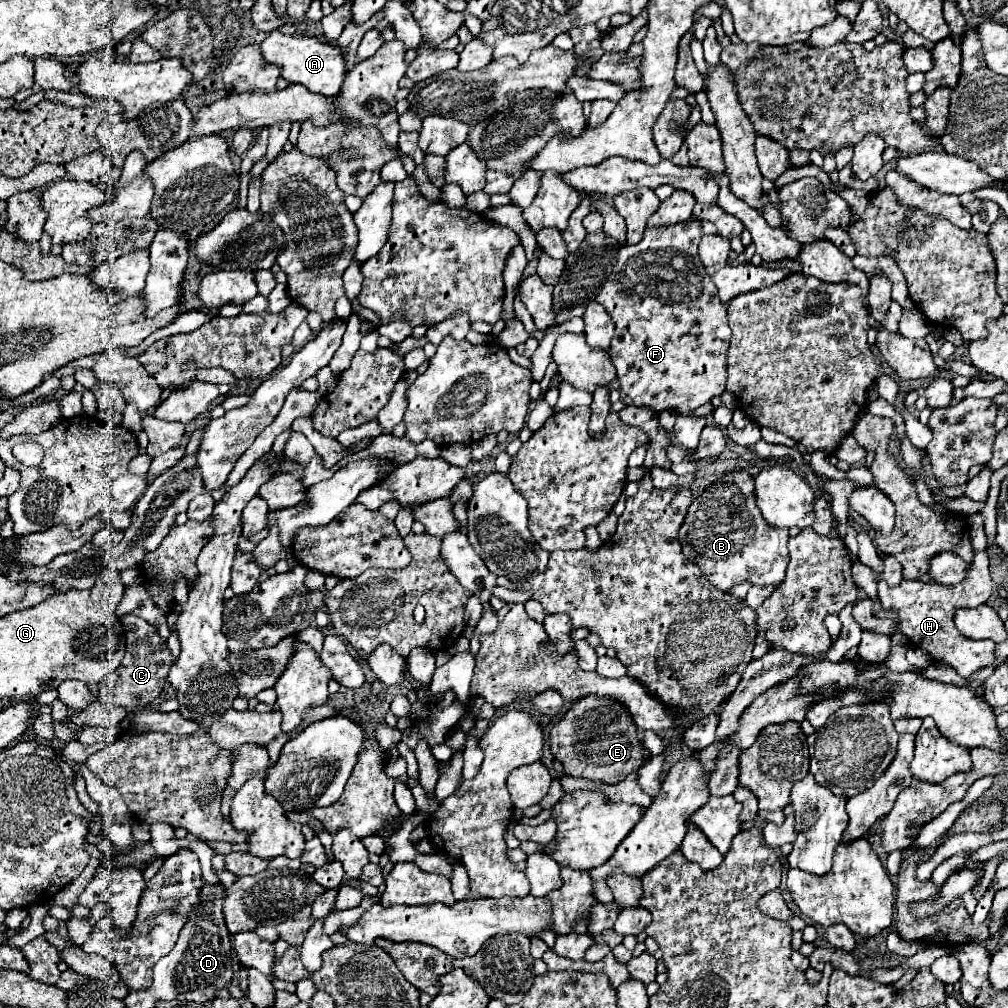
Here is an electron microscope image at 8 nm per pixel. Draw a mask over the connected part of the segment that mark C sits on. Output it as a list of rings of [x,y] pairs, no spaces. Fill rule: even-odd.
[[[128,613],[120,621],[126,631],[126,655],[120,667],[98,683],[98,689],[100,689],[100,701],[106,707],[112,707],[114,703],[122,705],[126,711],[134,711],[136,707],[142,707],[148,701],[152,701],[162,691],[164,679],[168,677],[168,671],[172,667],[172,655],[168,645],[162,643],[162,639],[158,637],[156,629],[148,625],[144,619],[136,617],[134,613]]]

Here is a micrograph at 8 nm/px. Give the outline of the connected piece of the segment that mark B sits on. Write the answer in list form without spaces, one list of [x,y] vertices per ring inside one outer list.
[[[730,471],[698,495],[678,531],[682,553],[700,567],[716,589],[728,591],[744,581],[766,587],[778,585],[788,567],[788,529],[770,527],[754,503],[754,481],[748,471]]]

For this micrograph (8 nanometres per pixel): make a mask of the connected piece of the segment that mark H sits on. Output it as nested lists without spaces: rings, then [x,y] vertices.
[[[858,529],[856,533],[858,541],[858,560],[865,565],[872,567],[876,571],[878,579],[878,601],[886,611],[894,611],[898,615],[898,631],[914,645],[926,651],[934,663],[948,665],[952,667],[960,677],[968,677],[976,669],[982,669],[992,663],[992,653],[994,653],[994,641],[990,639],[970,639],[962,635],[956,625],[954,625],[954,613],[962,607],[978,607],[984,605],[990,595],[992,595],[992,579],[988,573],[988,553],[980,551],[976,553],[972,567],[966,571],[966,579],[956,583],[956,585],[938,585],[932,581],[902,581],[896,587],[886,587],[882,583],[880,573],[882,573],[882,559],[879,557],[874,541],[868,531]]]

